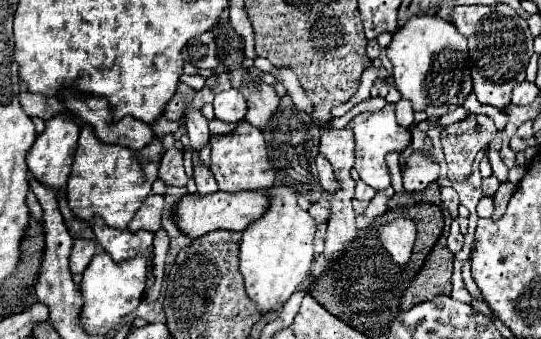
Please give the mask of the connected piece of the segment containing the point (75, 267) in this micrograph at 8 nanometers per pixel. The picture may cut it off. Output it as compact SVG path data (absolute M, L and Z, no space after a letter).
M75 239L73 251L69 257L69 269L71 273L83 273L87 265L91 263L93 255L97 253L97 243L93 239Z

